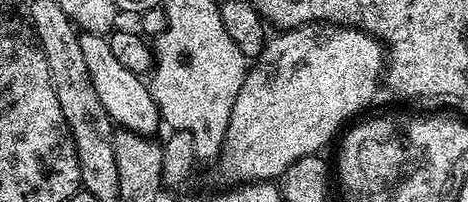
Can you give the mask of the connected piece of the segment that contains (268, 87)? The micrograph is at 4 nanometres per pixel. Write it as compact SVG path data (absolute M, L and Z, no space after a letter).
M308 23L305 27L289 27L276 33L272 40L269 38L263 44L264 52L260 55L260 60L253 62L248 68L248 76L242 81L242 89L238 89L238 97L234 101L234 109L230 113L230 125L226 131L224 138L224 148L220 150L220 158L218 166L220 171L229 180L232 185L241 183L254 183L257 181L276 181L284 174L286 169L290 169L290 165L294 165L294 161L298 161L307 155L315 155L323 152L323 147L335 137L341 134L340 126L347 119L355 120L360 110L371 101L379 89L380 83L382 87L382 76L386 71L386 47L381 40L368 35L365 31L360 31L357 27L338 27L334 23Z

